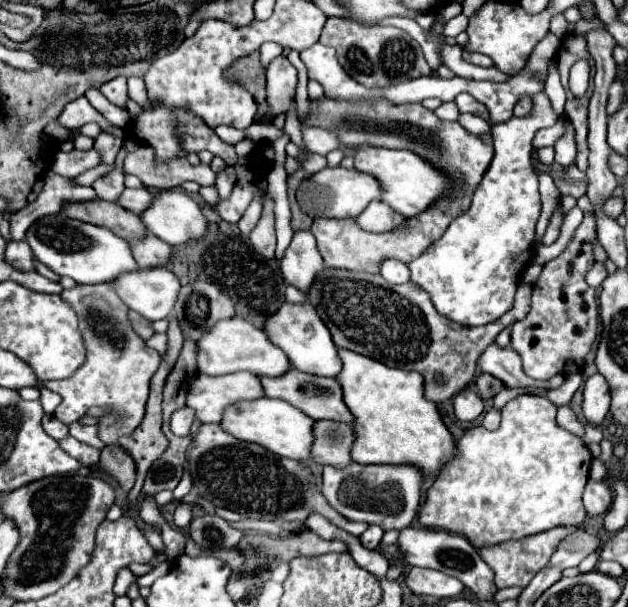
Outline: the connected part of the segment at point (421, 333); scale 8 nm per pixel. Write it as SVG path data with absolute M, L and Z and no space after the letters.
M328 267L316 275L308 291L308 301L330 329L332 339L340 349L366 355L374 361L382 361L388 367L422 373L426 379L426 397L430 397L434 403L454 397L472 381L478 357L504 327L528 315L531 296L532 287L520 281L514 307L506 315L482 327L464 327L442 317L430 303L426 291L422 291L418 285L390 285L380 275L364 271Z

